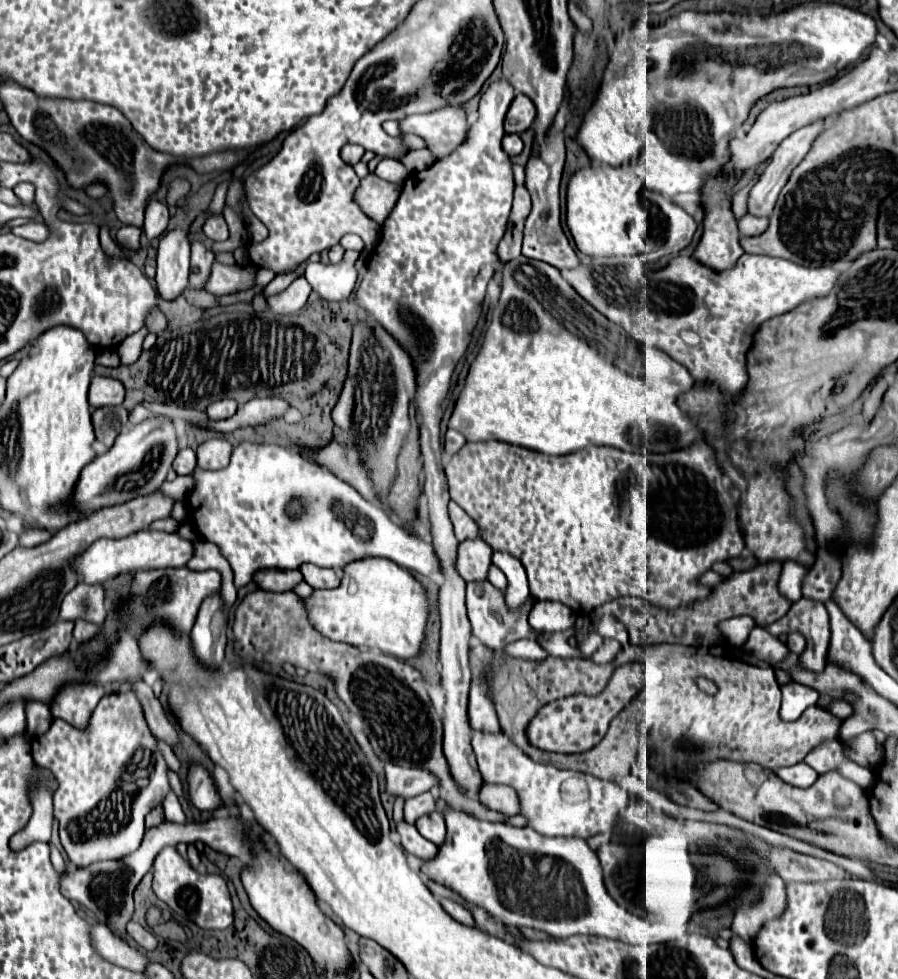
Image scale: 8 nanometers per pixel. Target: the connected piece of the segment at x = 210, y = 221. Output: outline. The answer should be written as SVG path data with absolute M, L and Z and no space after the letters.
M207 218L203 224L203 232L215 242L223 242L229 238L229 228L223 218Z

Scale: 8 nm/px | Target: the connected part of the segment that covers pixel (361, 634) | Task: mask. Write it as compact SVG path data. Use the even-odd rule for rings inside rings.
M365 558L365 560L347 564L341 570L341 588L315 590L313 596L305 600L305 606L309 610L311 624L327 638L347 642L353 646L367 646L367 648L373 648L375 644L381 652L391 654L401 660L409 660L421 654L423 642L427 638L429 614L431 614L429 596L423 584L415 576L411 576L409 570L397 566L395 562L387 558Z

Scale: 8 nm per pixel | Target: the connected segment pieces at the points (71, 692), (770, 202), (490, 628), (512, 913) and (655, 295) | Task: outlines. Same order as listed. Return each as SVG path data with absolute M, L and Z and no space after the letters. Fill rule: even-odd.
M75 684L63 688L51 704L51 714L55 718L63 718L79 730L89 726L89 718L93 708L101 700L105 690L97 684Z
M823 120L813 122L813 124L805 126L805 128L799 128L797 132L793 132L791 136L787 136L787 138L779 144L779 148L775 150L775 154L771 156L771 162L767 164L767 168L765 168L763 174L759 176L757 184L749 190L749 196L747 196L747 214L757 216L757 218L769 218L769 216L771 216L773 206L775 206L775 202L777 202L777 196L779 196L781 188L787 184L787 180L789 180L793 168L795 168L795 166L803 160L803 156L809 152L811 144L813 144L813 138L819 134L821 126L823 126Z
M469 582L467 584L467 614L473 626L473 636L477 636L489 650L493 652L503 652L503 648L519 638L531 638L533 628L527 624L527 614L535 600L529 600L525 606L525 612L511 612L505 604L503 594L491 586L489 582Z
M449 806L443 810L443 818L447 822L447 840L439 846L437 858L423 862L421 872L461 894L465 900L483 906L507 926L531 926L553 938L595 934L641 946L667 942L671 938L663 922L647 922L645 918L621 908L609 896L601 864L587 840L573 836L549 838L529 826L515 828L507 822L487 822ZM569 868L577 868L579 874L579 880L573 880L573 884L569 884ZM565 888L571 888L571 894L567 894L567 898L571 898L571 906L561 912Z
M579 254L581 266L575 270L561 270L561 274L569 280L569 284L581 292L581 296L593 304L601 314L605 314L611 322L621 326L631 338L641 344L655 344L671 358L681 362L695 382L713 382L725 396L739 396L749 380L747 374L747 352L753 346L753 336L757 328L773 318L789 312L809 300L819 300L821 296L829 296L833 284L839 278L839 272L833 268L805 268L797 266L791 260L769 258L743 254L733 270L715 272L693 258L677 256L669 262L667 268L659 272L645 270L643 276L635 276L629 272L629 256L621 258L591 258Z

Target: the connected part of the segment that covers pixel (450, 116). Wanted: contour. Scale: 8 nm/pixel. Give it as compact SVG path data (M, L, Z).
M445 106L429 114L413 114L399 120L401 134L417 134L431 146L435 158L447 156L463 140L467 132L467 120L463 108Z

